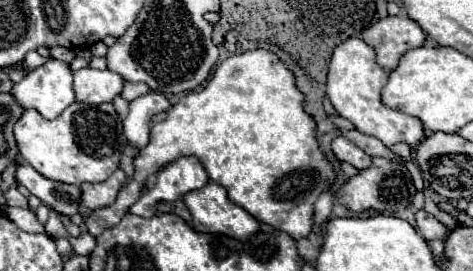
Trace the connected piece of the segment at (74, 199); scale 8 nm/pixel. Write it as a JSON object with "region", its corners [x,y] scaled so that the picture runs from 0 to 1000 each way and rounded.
{"region":[[[47,605],[34,620],[34,679],[55,686],[59,708],[85,731],[93,753],[110,760],[110,775],[131,790],[161,790],[169,760],[169,694],[148,679],[127,679],[85,649],[68,613]]]}

